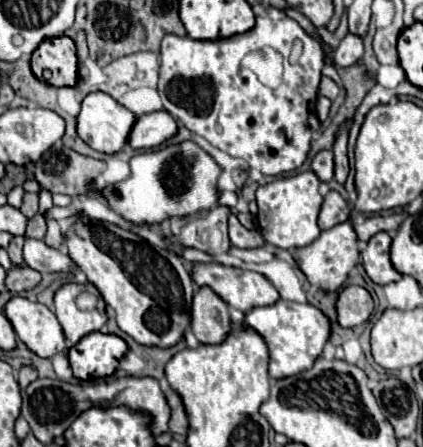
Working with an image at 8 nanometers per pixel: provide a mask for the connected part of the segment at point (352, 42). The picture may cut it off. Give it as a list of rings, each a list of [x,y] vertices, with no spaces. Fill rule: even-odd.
[[[349,33],[349,35],[341,41],[341,45],[333,51],[331,63],[333,63],[335,67],[351,67],[353,63],[359,61],[361,55],[363,55],[363,39]]]

